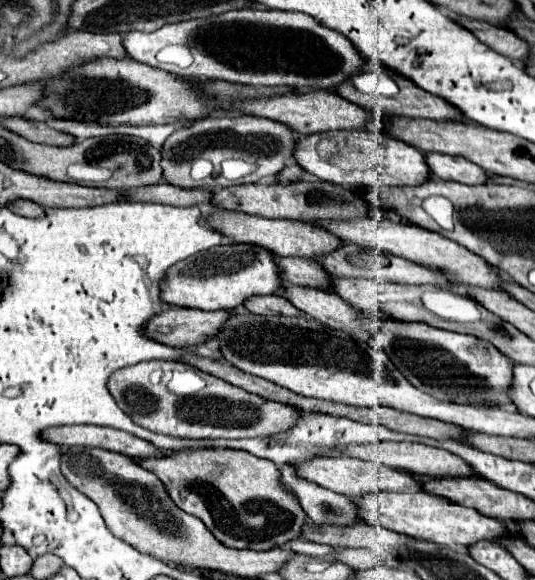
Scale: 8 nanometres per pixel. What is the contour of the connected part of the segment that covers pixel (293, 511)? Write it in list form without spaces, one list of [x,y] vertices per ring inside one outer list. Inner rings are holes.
[[[189,448],[167,452],[163,456],[139,460],[143,468],[153,472],[171,500],[187,514],[197,516],[217,540],[229,548],[271,550],[299,538],[307,516],[303,508],[281,488],[277,480],[279,468],[271,460],[257,458],[243,450],[217,448]],[[205,492],[205,516],[203,516]]]

